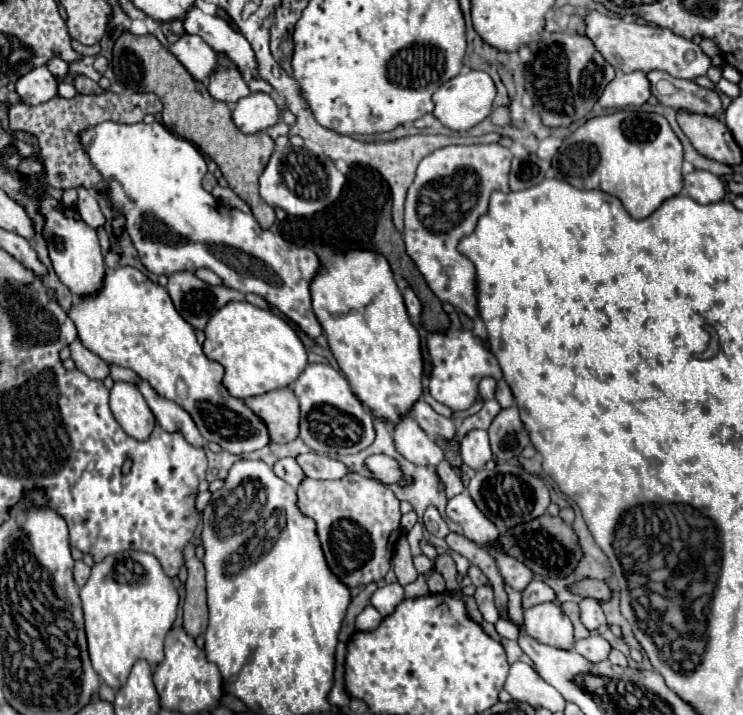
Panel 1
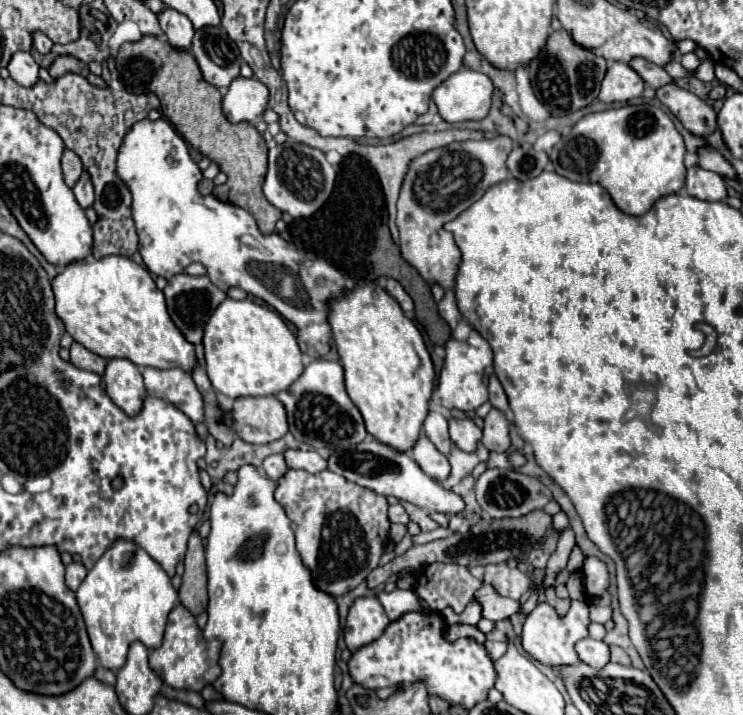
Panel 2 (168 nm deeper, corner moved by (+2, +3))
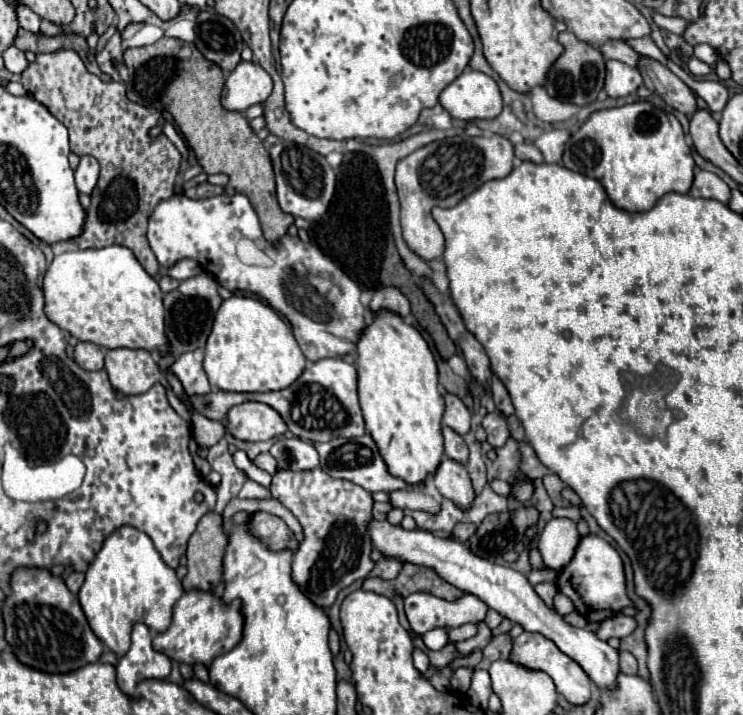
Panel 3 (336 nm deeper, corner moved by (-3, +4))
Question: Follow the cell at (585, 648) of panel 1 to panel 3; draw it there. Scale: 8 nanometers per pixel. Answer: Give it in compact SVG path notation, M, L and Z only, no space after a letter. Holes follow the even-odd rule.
M373 520L371 536L373 536L375 548L379 548L385 556L393 556L403 562L429 566L435 572L439 572L439 576L443 576L443 580L447 580L449 584L457 586L463 592L479 596L501 616L521 624L523 630L541 632L543 636L551 638L559 646L561 652L571 656L587 672L587 676L595 682L597 688L615 686L615 676L619 674L619 652L615 648L611 648L607 642L599 640L593 632L573 628L567 622L563 622L563 618L557 612L547 608L543 604L543 600L539 600L539 596L535 596L533 586L521 572L507 568L507 566L491 564L489 560L483 560L483 558L471 554L467 544L463 544L463 542L455 542L453 538L441 540L423 530L405 530L401 526L393 526L389 522Z

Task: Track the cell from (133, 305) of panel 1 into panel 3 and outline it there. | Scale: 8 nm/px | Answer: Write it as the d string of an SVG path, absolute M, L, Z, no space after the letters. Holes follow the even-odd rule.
M123 246L91 248L91 250L67 250L53 258L43 280L45 312L51 322L67 330L71 336L83 342L93 342L101 348L131 348L157 354L169 354L169 340L165 336L165 308L163 292L153 276L137 262L135 254Z

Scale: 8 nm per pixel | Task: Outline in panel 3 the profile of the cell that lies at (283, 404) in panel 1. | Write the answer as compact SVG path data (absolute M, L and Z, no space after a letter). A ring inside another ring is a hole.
M243 402L227 412L227 430L237 440L263 442L287 432L281 414L263 402Z

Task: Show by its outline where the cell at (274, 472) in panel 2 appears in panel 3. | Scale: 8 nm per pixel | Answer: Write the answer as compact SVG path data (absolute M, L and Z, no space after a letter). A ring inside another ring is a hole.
M269 452L259 454L259 456L253 460L253 464L255 464L255 466L259 466L261 470L269 472L269 474L275 474L275 472L277 472L277 460L275 460Z

